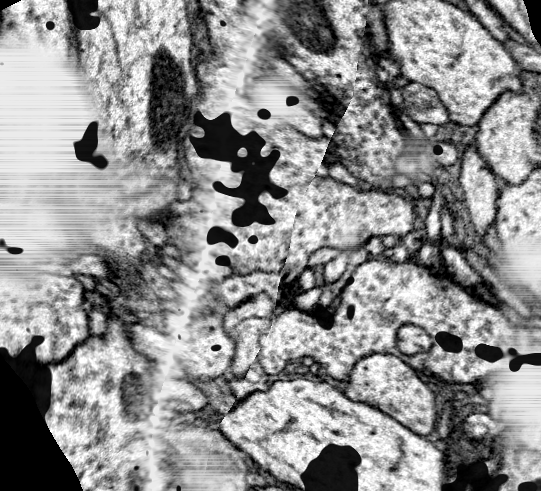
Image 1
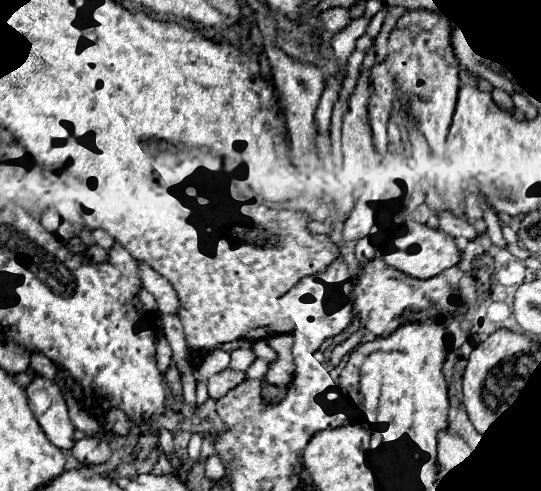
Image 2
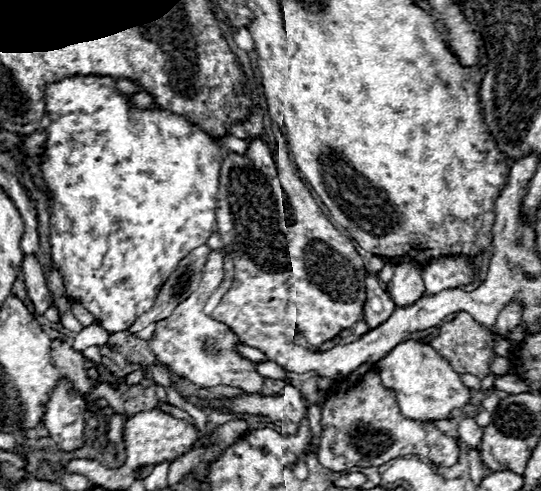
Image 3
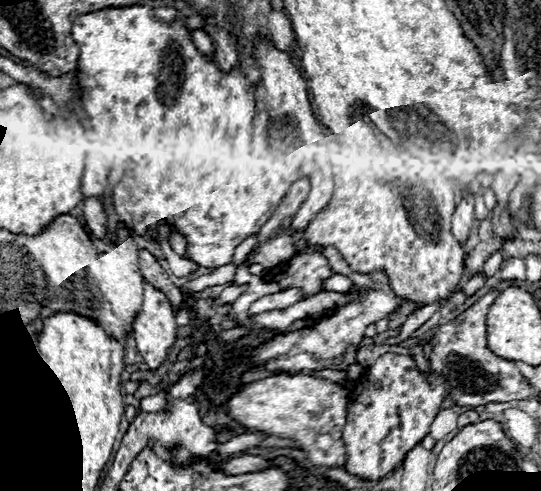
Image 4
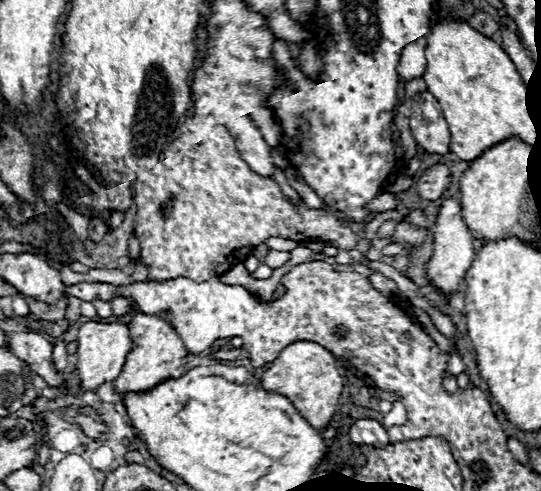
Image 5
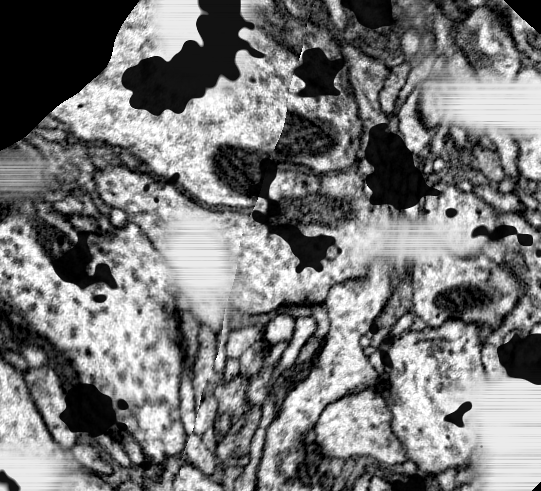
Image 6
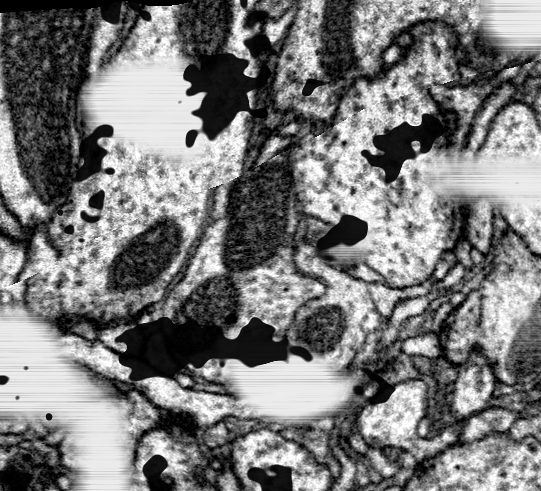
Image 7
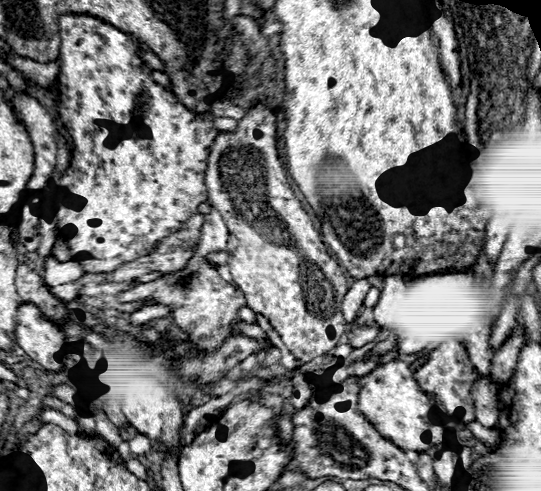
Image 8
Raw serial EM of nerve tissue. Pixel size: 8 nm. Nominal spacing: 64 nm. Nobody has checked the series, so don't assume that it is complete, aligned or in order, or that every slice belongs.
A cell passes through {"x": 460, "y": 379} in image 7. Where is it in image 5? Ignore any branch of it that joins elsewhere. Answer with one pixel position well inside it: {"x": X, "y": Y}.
{"x": 453, "y": 251}

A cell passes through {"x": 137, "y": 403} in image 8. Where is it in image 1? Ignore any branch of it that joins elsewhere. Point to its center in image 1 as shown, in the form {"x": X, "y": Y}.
{"x": 387, "y": 383}

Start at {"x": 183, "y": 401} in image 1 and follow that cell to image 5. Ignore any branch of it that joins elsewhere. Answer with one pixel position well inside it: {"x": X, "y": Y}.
{"x": 30, "y": 348}

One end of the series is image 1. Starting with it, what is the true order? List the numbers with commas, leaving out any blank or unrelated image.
1, 5, 2, 6, 4, 8, 3, 7

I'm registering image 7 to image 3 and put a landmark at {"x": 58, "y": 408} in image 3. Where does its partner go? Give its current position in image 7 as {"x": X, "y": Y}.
{"x": 480, "y": 363}

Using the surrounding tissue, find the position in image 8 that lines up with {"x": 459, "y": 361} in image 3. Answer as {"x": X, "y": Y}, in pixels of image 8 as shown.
{"x": 445, "y": 401}

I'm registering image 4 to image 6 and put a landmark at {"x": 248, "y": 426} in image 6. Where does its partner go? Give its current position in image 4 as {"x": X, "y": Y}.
{"x": 227, "y": 317}

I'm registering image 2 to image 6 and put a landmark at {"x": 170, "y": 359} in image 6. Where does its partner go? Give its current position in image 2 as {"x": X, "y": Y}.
{"x": 149, "y": 347}

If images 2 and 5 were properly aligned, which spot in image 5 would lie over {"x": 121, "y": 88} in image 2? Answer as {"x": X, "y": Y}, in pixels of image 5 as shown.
{"x": 128, "y": 27}

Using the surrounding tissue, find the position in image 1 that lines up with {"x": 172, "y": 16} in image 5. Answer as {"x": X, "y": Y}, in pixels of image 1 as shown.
{"x": 163, "y": 6}

